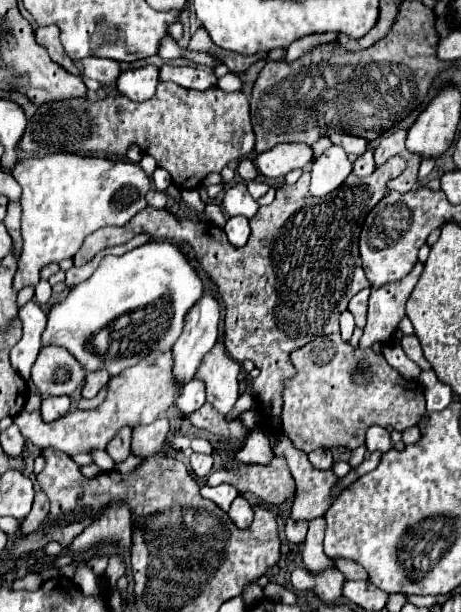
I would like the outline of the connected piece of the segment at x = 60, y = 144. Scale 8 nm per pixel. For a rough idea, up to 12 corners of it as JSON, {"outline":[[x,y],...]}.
{"outline":[[159,83],[39,105],[35,155],[151,155],[179,191],[253,151],[249,99]]}

